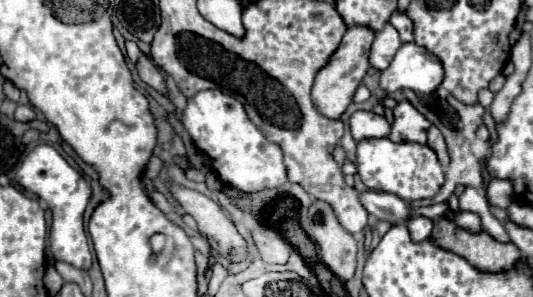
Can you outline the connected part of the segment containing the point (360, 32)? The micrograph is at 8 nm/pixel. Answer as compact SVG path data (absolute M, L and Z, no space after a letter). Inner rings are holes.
M354 26L346 30L344 40L340 42L340 48L336 48L336 52L332 54L332 60L328 60L324 68L320 68L312 86L312 102L320 114L328 118L340 118L344 114L344 110L352 102L354 90L360 86L366 70L371 67L368 54L372 40L374 40L374 32L370 28Z

